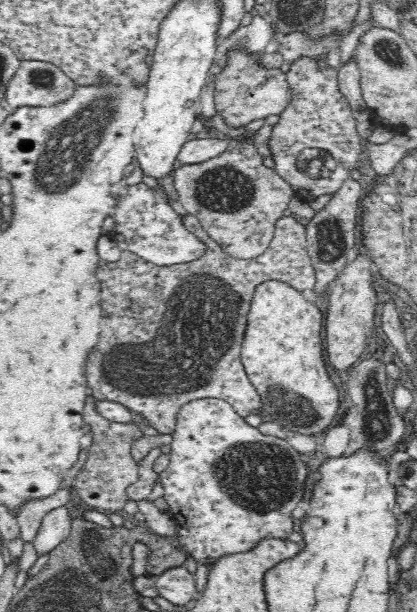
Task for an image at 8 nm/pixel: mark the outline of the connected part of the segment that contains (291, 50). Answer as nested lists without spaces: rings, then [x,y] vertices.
[[[291,33],[280,36],[281,42],[278,47],[278,53],[282,55],[285,62],[294,64],[300,58],[313,58],[318,60],[326,57],[330,50],[337,50],[337,40],[328,38],[322,42],[314,42],[311,38],[305,38],[303,34]]]

